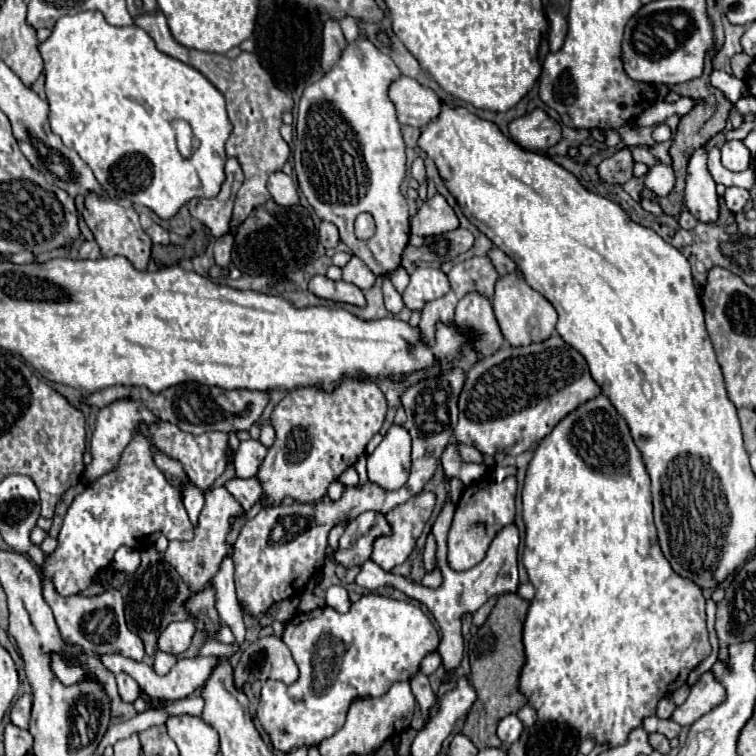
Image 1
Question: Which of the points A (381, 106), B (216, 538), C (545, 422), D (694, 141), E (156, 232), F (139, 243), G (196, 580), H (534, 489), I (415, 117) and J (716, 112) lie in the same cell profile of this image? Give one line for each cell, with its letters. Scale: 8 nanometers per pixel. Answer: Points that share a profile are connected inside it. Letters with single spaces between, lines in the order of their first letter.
A
B G
C
D J
E
F
H
I

